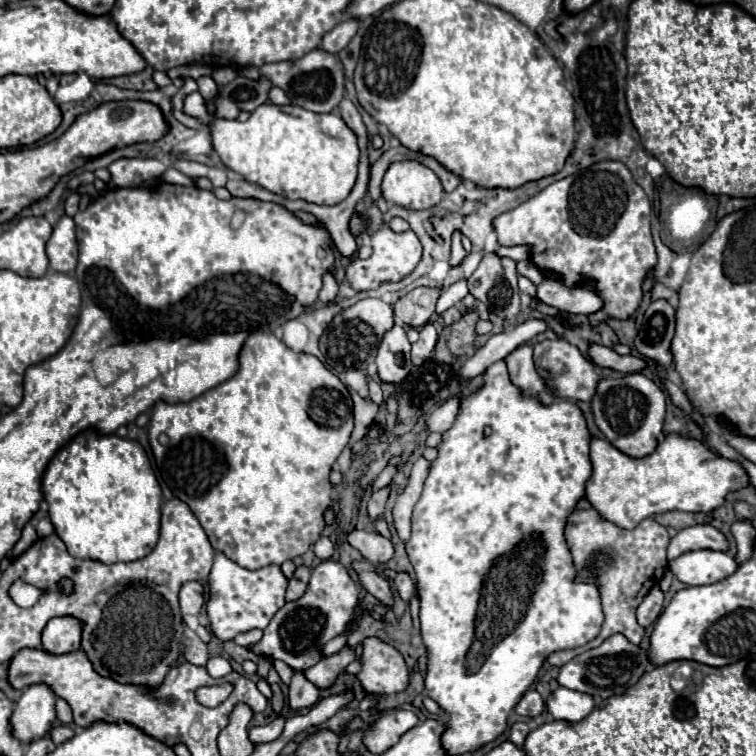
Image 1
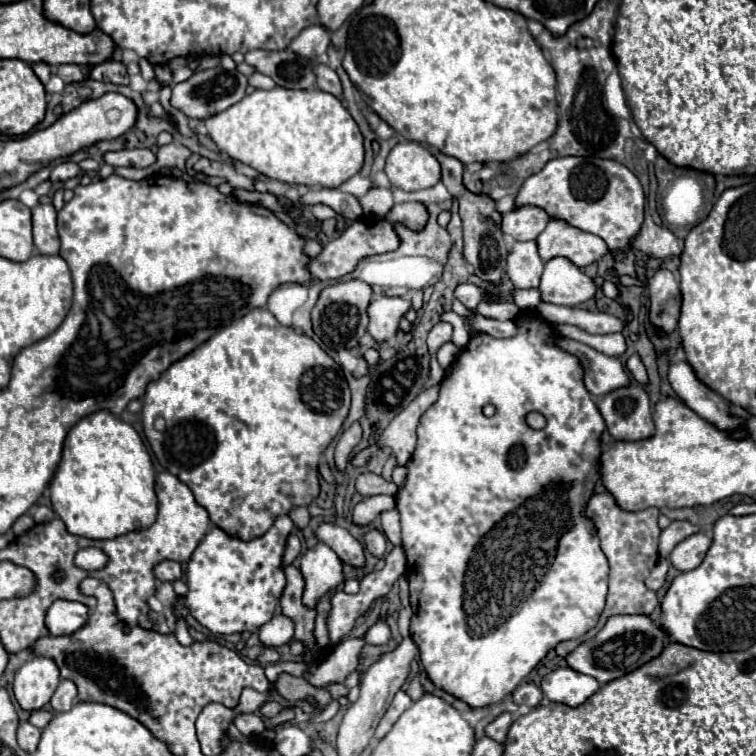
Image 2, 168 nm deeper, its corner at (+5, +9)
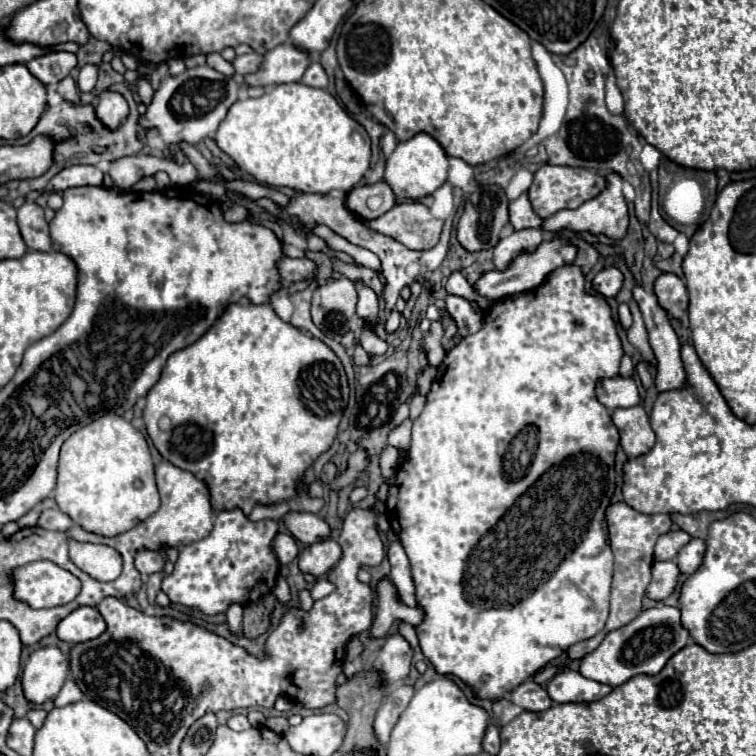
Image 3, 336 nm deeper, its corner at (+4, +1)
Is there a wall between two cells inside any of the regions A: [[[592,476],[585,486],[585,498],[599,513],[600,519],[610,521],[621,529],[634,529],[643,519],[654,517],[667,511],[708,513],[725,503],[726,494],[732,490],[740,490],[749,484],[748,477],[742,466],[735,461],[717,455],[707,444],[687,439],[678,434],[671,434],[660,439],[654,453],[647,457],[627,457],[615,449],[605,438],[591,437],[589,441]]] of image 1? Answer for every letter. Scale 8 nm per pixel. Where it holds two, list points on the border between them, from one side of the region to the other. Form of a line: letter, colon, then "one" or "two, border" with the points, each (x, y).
A: one

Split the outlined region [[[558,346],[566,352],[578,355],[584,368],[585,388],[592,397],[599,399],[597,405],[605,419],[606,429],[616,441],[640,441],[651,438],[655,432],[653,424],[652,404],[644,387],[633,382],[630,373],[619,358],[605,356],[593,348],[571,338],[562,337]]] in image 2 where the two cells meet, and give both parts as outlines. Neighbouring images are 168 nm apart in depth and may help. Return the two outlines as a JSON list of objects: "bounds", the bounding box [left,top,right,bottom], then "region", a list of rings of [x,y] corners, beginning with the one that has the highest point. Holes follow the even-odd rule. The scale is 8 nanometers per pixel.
[{"bounds":[558,337,633,399],"region":[[[562,337],[558,346],[578,355],[584,368],[585,388],[595,399],[602,398],[618,388],[628,387],[633,379],[619,358],[605,356],[593,348],[571,338]]]},{"bounds":[597,383,653,442],"region":[[[638,383],[612,390],[599,398],[597,405],[607,431],[616,441],[633,442],[653,436],[653,405],[647,391]]]}]

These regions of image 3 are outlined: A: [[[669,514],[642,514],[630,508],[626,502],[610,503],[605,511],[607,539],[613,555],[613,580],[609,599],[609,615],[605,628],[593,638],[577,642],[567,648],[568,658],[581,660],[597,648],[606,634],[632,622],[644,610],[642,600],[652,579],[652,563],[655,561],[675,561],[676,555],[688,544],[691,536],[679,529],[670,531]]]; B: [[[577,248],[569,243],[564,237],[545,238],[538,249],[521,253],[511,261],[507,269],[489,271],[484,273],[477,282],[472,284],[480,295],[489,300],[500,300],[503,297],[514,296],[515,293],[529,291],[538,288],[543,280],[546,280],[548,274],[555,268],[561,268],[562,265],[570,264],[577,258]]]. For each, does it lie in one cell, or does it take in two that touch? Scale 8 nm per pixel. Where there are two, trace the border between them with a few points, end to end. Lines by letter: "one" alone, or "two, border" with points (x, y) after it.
A: two, border (669, 531), (663, 533), (655, 541), (653, 549), (655, 560)
B: one

